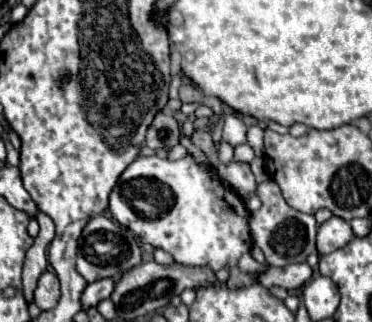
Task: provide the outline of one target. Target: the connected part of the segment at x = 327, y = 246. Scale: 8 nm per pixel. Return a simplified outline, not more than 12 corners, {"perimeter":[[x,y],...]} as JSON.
{"perimeter":[[332,216],[318,228],[318,252],[346,246],[354,238],[346,220]]}

